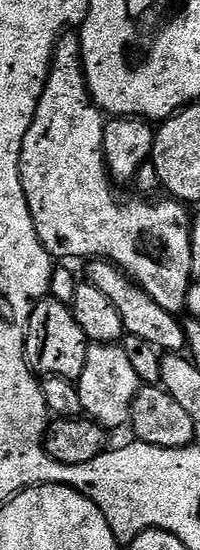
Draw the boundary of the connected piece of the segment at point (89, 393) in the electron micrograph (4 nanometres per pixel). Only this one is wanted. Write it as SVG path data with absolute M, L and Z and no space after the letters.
M94 343L87 353L87 365L83 365L81 378L76 380L79 397L83 397L85 415L106 429L121 427L133 417L133 402L141 392L142 381L131 365L124 346L116 343Z

